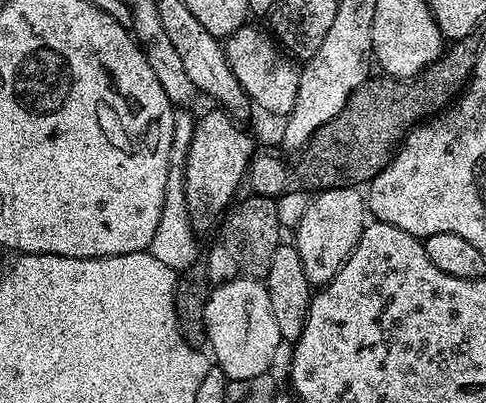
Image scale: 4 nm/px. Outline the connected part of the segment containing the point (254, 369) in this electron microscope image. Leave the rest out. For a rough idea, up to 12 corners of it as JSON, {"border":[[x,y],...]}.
{"border":[[261,279],[211,287],[206,344],[227,381],[274,368],[284,344]]}

